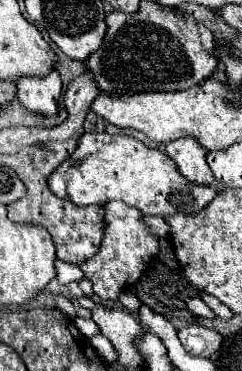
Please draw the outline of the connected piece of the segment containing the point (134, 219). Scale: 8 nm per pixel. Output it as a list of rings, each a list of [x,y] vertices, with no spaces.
[[[113,200],[105,204],[107,230],[105,230],[105,238],[101,240],[99,254],[85,260],[85,264],[79,264],[85,278],[93,282],[93,292],[105,302],[115,300],[121,292],[131,288],[141,278],[149,260],[159,252],[159,238],[151,234],[139,218],[141,212],[137,212],[133,206],[127,206],[121,200]]]

